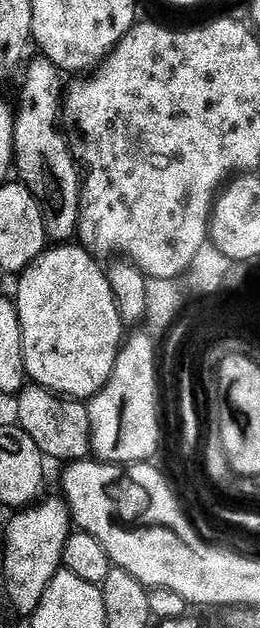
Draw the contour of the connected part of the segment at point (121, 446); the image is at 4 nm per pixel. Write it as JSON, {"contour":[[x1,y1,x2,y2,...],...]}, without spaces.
{"contour":[[146,333,126,336,119,348,109,381,90,400,85,418,91,423,90,446,100,460,116,465,143,465,161,451,161,428,155,423,155,407,161,401,155,380,156,340]]}

